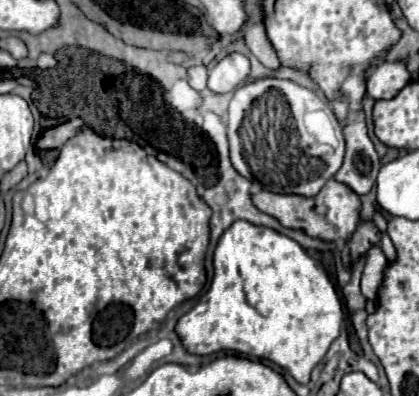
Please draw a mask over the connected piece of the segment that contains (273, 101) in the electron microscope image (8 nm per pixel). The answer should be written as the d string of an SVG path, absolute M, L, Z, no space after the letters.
M274 77L246 83L240 89L236 89L228 107L228 139L230 157L236 171L246 175L248 179L258 181L266 191L294 193L302 197L316 197L322 191L326 181L332 179L336 171L342 167L346 151L342 125L336 119L330 103L298 83Z

